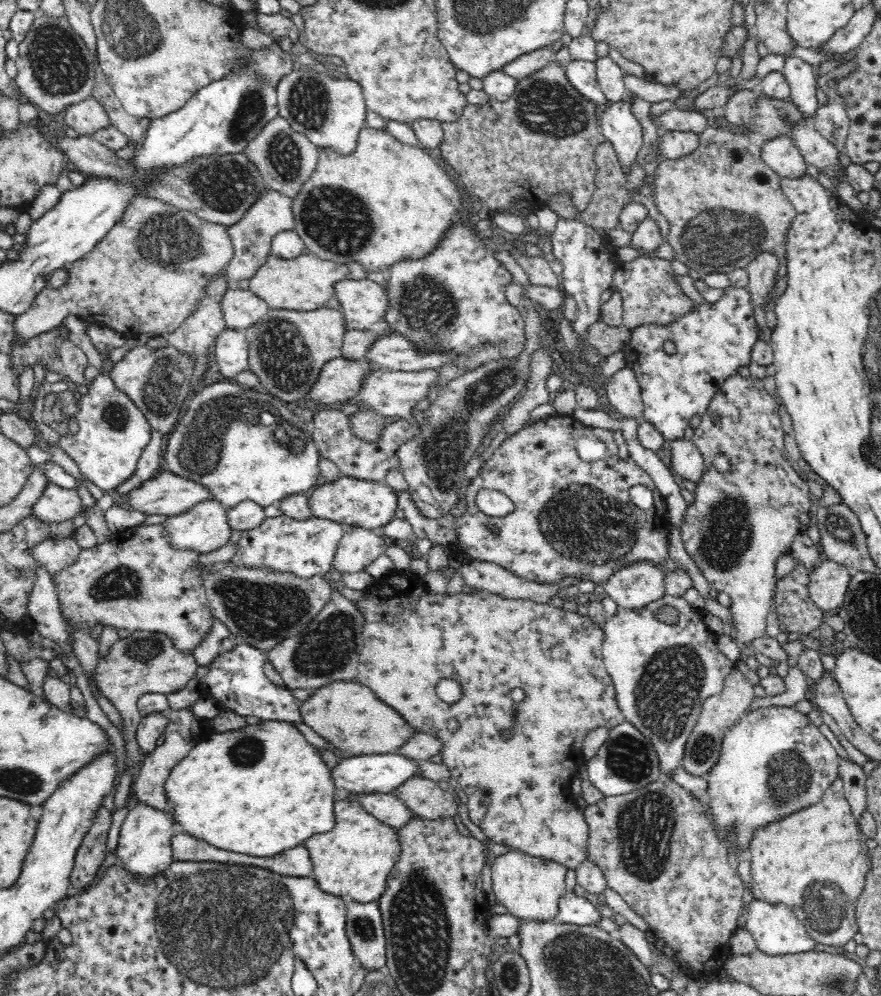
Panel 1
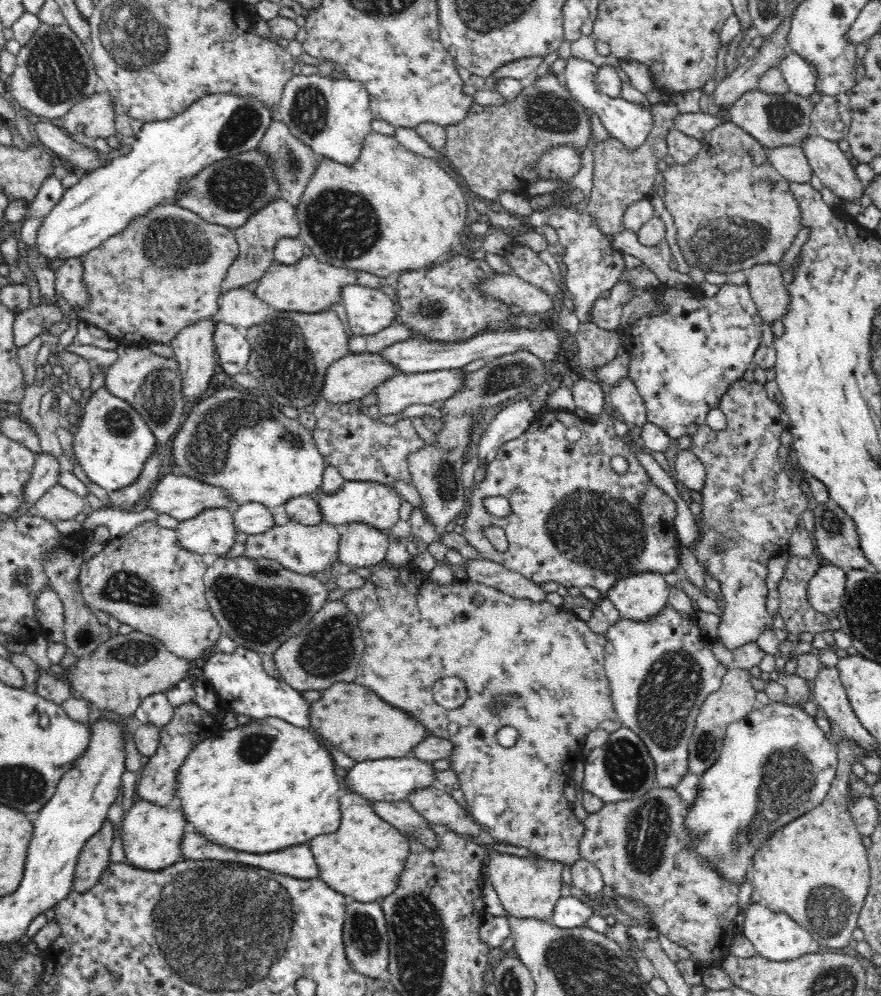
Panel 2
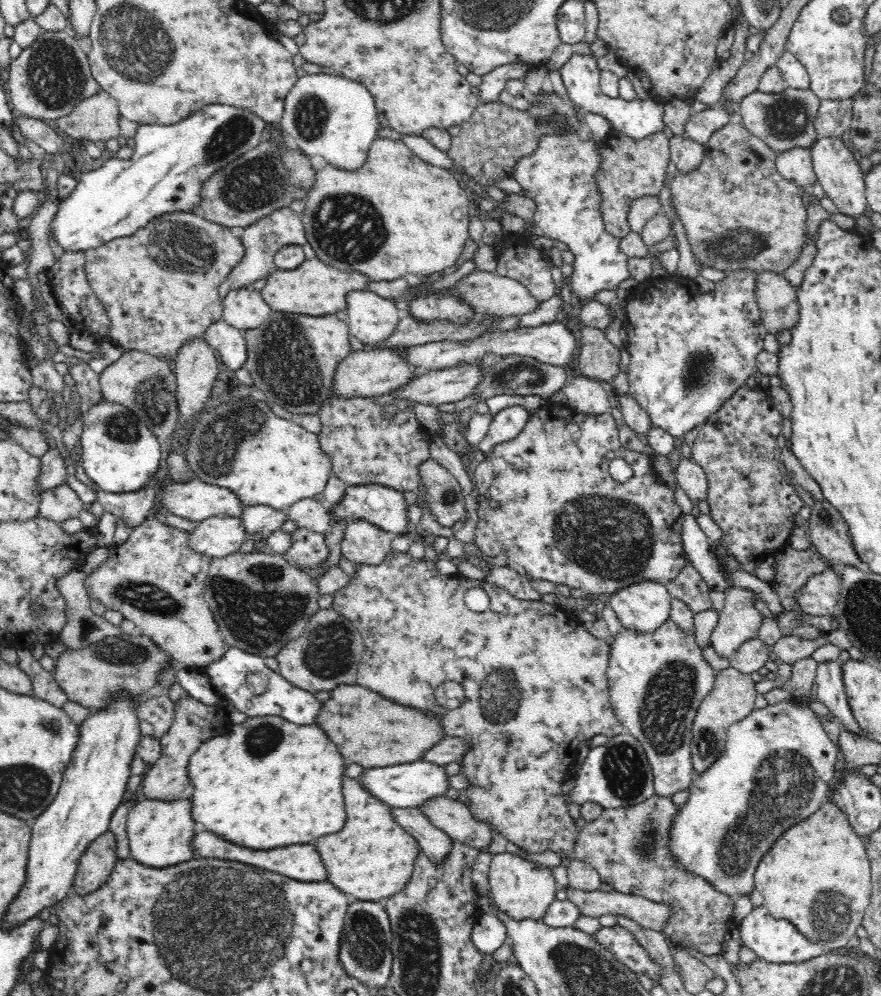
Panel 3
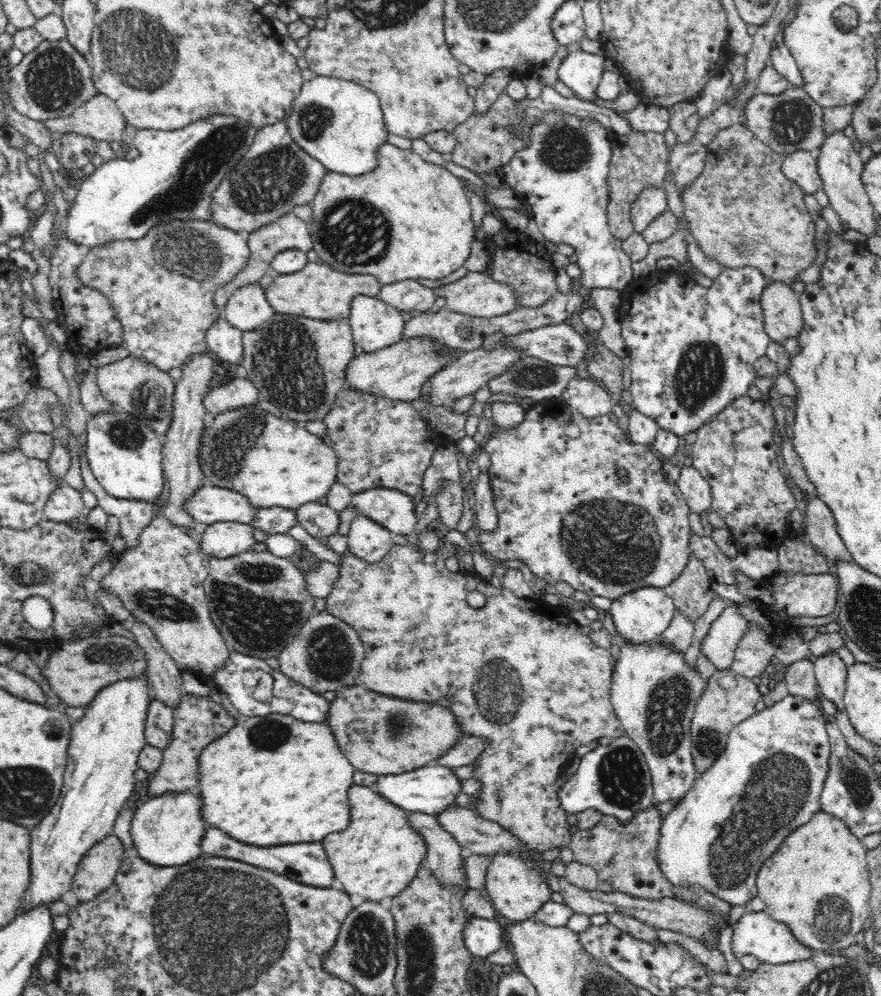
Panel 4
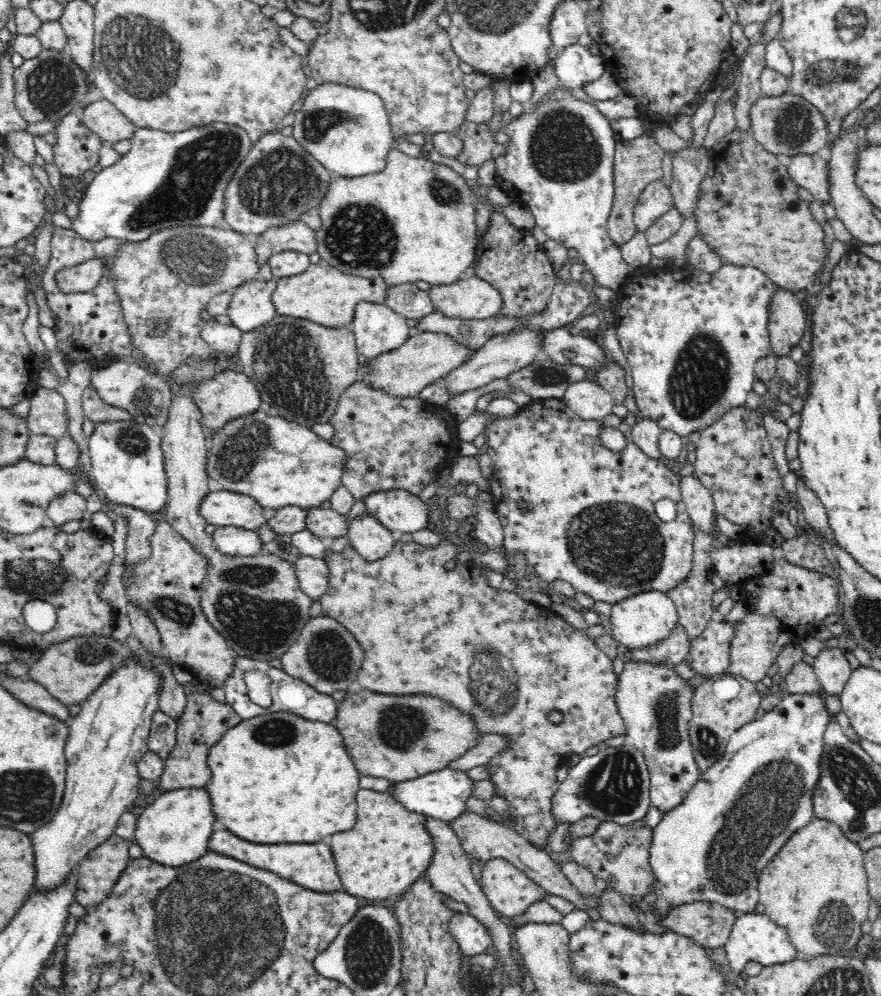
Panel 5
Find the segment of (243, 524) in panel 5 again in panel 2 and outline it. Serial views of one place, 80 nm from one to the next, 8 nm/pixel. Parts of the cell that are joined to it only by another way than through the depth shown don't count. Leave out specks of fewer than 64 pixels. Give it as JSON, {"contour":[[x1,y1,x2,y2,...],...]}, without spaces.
{"contour":[[170,473,157,482,146,507,183,521,208,509,222,508,233,511,236,505,223,488,192,477,178,477]]}

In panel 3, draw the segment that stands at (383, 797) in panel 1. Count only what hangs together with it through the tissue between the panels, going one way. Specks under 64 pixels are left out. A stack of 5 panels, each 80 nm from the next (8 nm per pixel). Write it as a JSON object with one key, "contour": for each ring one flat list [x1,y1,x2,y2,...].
{"contour":[[392,808,396,823,417,838,421,851,434,863,441,865,452,850,454,840,443,830,435,828,420,808]]}

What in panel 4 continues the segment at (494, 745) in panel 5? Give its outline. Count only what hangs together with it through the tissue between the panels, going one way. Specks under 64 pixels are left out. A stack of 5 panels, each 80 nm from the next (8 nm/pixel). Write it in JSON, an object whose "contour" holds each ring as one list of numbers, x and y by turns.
{"contour":[[483,736,464,737,461,743,452,747,437,760,438,765,451,769,460,768,461,766,470,766,480,758,480,755,489,747,489,740]]}

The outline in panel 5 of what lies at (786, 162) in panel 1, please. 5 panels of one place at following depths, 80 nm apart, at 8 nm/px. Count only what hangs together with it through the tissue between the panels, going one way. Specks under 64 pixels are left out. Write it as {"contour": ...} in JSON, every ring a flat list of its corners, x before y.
{"contour":[[799,154,792,157,792,163,787,167,792,180,812,194,814,201,832,205,829,195,828,161,819,155]]}

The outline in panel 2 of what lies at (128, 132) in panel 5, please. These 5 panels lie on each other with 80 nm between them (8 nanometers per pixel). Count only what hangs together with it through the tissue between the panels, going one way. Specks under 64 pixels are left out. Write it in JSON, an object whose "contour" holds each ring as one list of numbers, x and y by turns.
{"contour":[[108,93,94,94,89,98,83,99,79,104,76,104,70,112,64,117,61,117,62,129,68,131,69,136,77,133,84,134,90,141,96,138,106,139,110,136,116,136,116,104,113,97]]}

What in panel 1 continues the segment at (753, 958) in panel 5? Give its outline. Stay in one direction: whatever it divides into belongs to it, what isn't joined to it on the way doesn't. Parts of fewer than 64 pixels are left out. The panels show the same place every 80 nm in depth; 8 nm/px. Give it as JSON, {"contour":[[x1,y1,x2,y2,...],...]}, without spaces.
{"contour":[[753,899,745,915,745,929,752,934,757,948,767,955,798,954,814,951,817,942,808,934,806,927,784,904,772,905,768,901]]}

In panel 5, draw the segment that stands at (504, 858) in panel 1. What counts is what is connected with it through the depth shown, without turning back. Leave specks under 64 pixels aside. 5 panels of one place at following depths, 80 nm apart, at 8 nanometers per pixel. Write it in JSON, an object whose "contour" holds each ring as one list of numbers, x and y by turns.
{"contour":[[503,858,485,861,480,882,490,904,510,922,524,914,530,904,543,900,547,893,536,881]]}

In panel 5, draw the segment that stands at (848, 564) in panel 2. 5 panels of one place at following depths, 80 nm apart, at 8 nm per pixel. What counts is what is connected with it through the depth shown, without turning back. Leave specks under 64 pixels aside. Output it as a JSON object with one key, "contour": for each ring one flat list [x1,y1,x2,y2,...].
{"contour":[[801,476,798,477,796,482,796,494,793,498,797,498,800,506,802,506,808,526,815,532,821,532,823,537,831,540,832,543,837,543,832,536,832,529,830,529,830,523,827,521,826,509,824,509,822,501,813,490,807,487,805,479]]}

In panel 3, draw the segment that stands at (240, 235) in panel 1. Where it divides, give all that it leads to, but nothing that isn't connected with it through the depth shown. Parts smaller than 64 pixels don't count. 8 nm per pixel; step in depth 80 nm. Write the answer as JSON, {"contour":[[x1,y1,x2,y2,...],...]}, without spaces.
{"contour":[[289,207,276,210,270,216,244,228,244,236,242,236,241,241,245,248,244,256,220,285,220,300,223,300,232,289,250,288,256,280,272,274,277,269,273,258,283,246,309,244,301,218]]}

